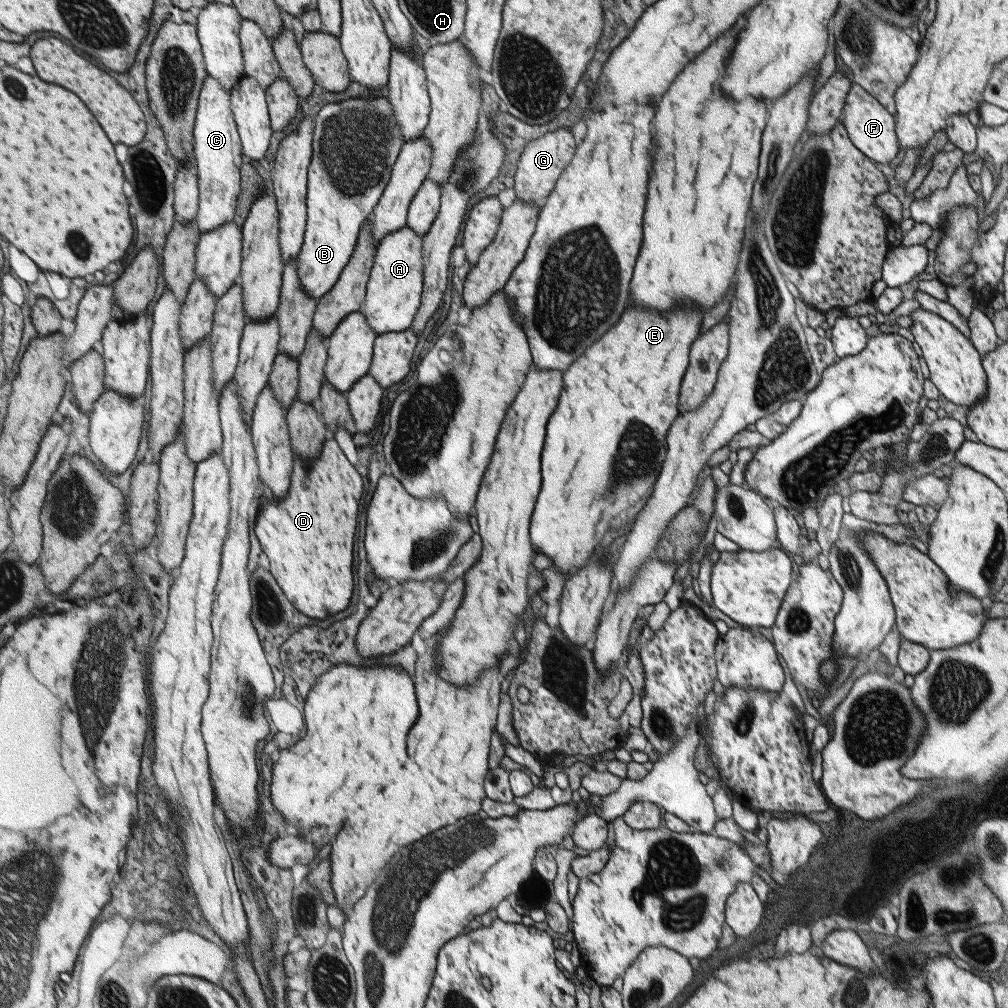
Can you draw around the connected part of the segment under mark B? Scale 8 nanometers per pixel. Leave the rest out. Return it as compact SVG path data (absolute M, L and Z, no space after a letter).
M386 97L356 98L331 101L316 116L315 157L311 166L309 189L309 225L300 263L300 282L308 294L320 300L338 285L344 270L351 264L359 246L360 229L370 218L374 207L382 200L384 189L391 180L392 167L405 144L403 132L396 120L392 103Z

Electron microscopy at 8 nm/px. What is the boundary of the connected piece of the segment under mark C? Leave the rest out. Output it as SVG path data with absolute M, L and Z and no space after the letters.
M209 77L201 92L195 128L197 165L201 174L201 209L196 220L206 233L235 220L243 194L244 142L240 136L233 94L218 78Z

